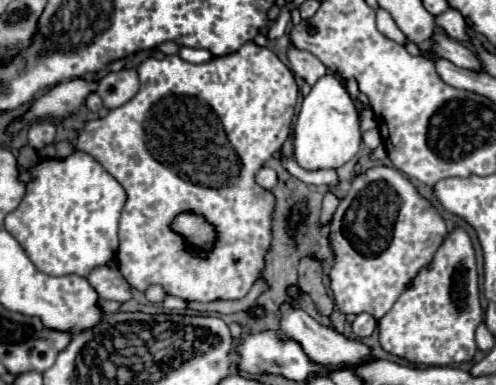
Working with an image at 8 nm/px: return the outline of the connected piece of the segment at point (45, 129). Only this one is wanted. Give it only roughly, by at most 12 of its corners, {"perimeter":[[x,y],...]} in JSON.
{"perimeter":[[49,121],[29,127],[29,145],[41,149],[53,143],[55,125]]}

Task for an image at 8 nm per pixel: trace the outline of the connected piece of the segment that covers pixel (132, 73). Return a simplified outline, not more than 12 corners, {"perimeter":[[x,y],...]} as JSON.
{"perimeter":[[135,69],[109,73],[97,95],[107,109],[125,105],[139,89]]}

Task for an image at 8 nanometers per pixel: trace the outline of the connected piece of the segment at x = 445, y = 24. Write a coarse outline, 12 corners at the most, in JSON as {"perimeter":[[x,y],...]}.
{"perimeter":[[447,9],[435,23],[447,37],[467,39],[467,23],[459,11]]}

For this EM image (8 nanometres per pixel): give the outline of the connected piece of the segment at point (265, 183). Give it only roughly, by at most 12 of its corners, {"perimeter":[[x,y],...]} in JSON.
{"perimeter":[[269,167],[257,173],[255,181],[263,189],[273,189],[279,177]]}

